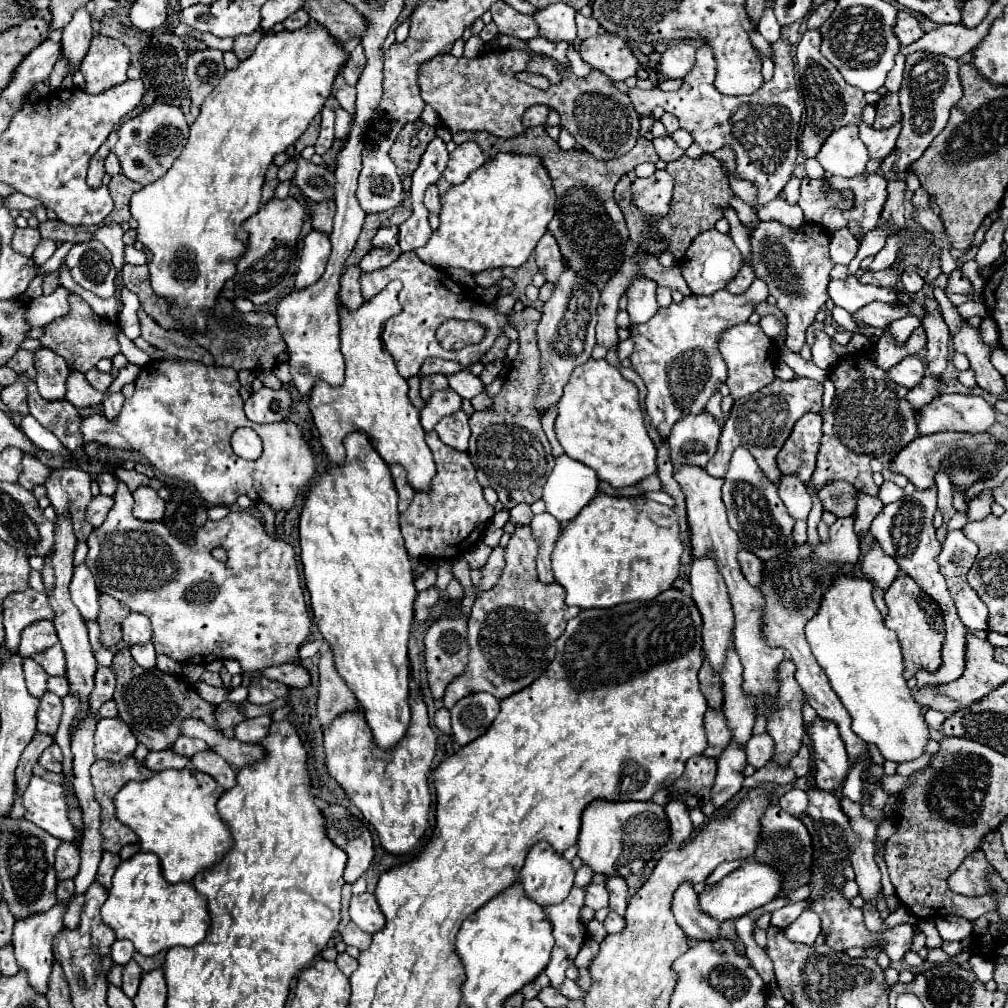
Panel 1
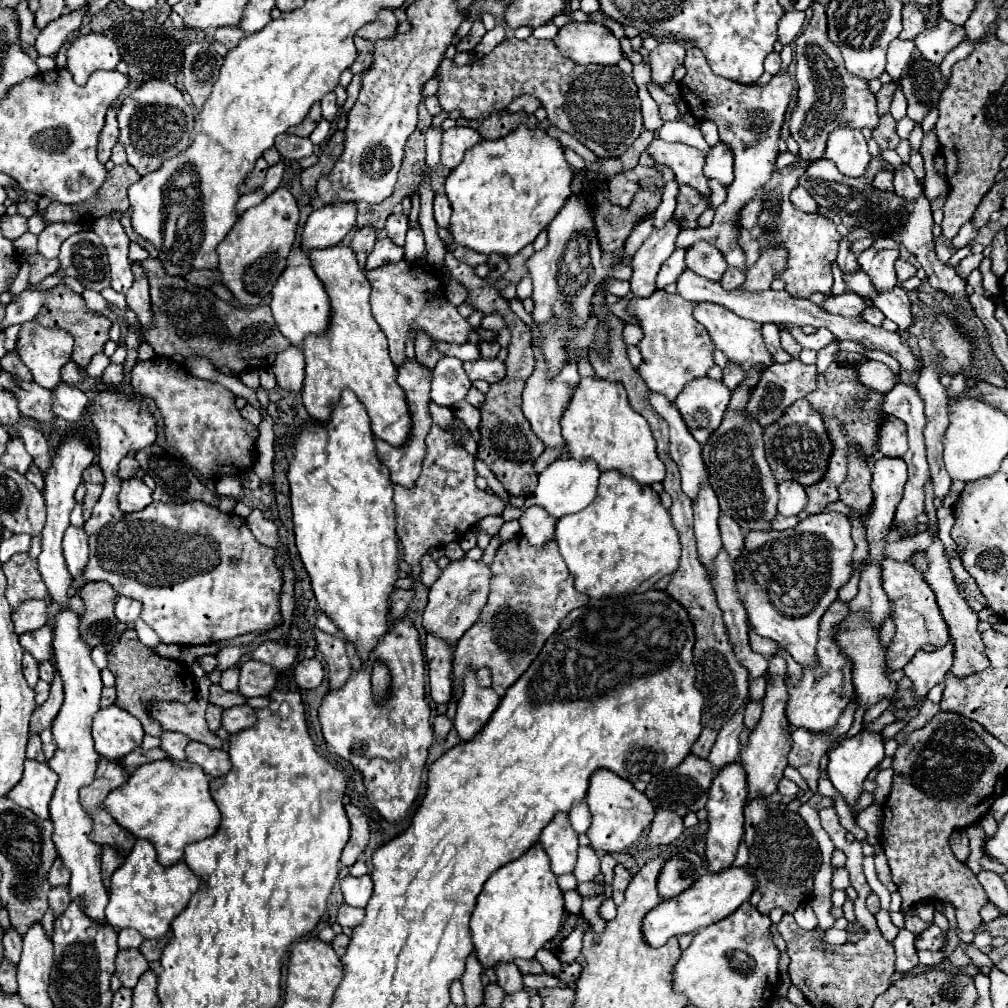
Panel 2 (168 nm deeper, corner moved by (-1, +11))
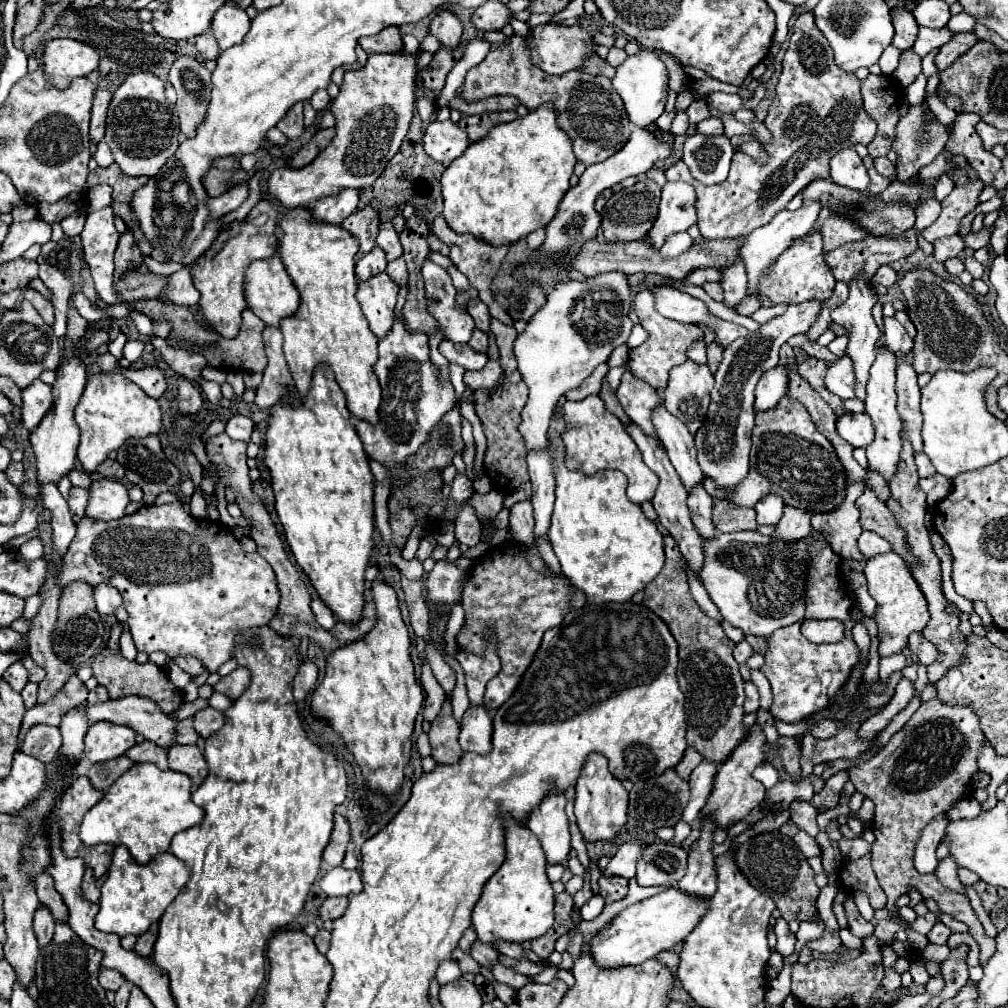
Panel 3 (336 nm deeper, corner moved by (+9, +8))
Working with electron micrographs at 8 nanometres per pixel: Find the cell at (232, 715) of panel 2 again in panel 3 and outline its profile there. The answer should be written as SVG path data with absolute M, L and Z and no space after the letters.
M206 707L202 711L198 711L198 715L194 715L194 729L202 735L202 737L208 737L212 733L216 733L218 729L222 729L226 723L226 715L212 709L212 707Z

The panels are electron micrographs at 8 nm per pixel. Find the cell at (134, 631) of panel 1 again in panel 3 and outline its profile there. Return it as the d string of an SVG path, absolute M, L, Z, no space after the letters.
M110 585L94 587L94 599L100 615L114 615L114 611L122 607L122 595Z

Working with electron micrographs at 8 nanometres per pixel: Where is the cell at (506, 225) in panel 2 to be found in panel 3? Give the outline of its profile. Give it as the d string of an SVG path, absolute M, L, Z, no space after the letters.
M542 105L526 117L518 117L512 123L502 123L490 129L486 139L470 143L464 155L454 159L440 183L444 197L444 219L456 233L470 233L480 241L490 245L512 245L532 231L546 227L556 215L562 195L570 189L570 177L574 173L576 157L572 153L572 143L564 131L556 125L556 113L552 105Z

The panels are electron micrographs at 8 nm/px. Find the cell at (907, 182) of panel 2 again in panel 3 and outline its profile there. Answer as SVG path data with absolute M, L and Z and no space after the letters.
M878 157L878 159L874 159L874 167L876 167L876 171L878 171L882 177L886 177L888 181L894 181L894 163L892 163L888 157Z

